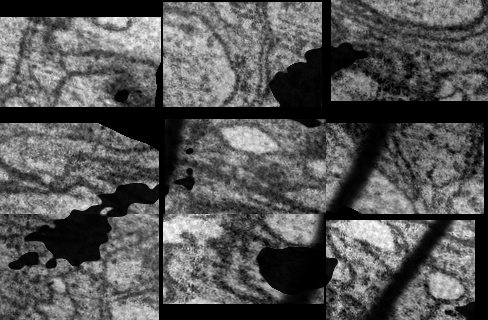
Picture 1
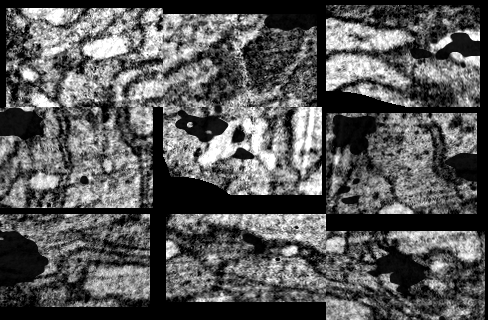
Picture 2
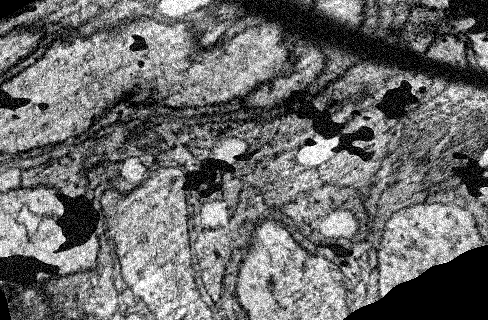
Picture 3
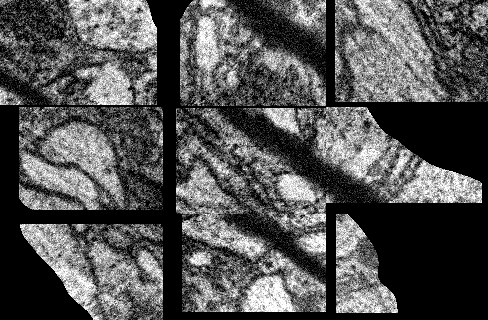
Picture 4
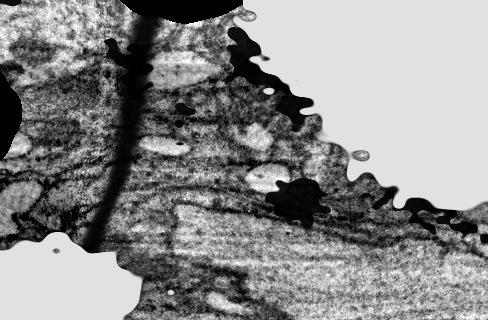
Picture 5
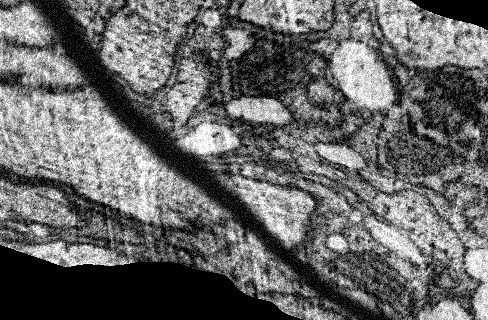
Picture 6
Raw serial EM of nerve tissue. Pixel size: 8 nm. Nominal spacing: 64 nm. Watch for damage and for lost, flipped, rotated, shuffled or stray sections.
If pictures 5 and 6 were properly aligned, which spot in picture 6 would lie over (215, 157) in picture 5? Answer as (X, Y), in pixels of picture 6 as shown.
(275, 139)

